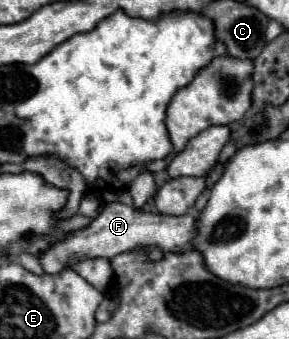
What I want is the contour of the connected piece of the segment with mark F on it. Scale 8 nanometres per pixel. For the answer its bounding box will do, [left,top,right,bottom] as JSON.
[39,202,195,274]

